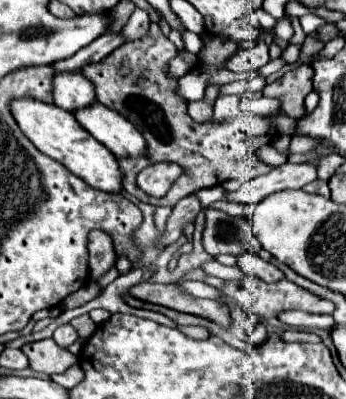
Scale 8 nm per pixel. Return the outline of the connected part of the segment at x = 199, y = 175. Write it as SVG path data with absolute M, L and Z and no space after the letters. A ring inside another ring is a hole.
M151 24L147 36L127 42L105 58L105 62L87 64L81 72L93 82L97 102L125 116L145 138L147 154L135 158L117 158L119 170L123 174L123 190L137 196L141 202L153 206L175 206L181 198L197 192L201 188L211 188L227 180L239 180L241 184L249 182L259 174L271 170L269 164L261 162L257 150L275 140L277 130L271 122L263 122L263 116L241 122L235 118L231 122L205 122L197 124L187 114L187 100L175 94L177 80L165 74L167 62L177 56L175 44L161 34L157 24ZM171 160L183 168L183 174L175 180L173 188L163 198L147 196L139 190L135 178L145 166Z

